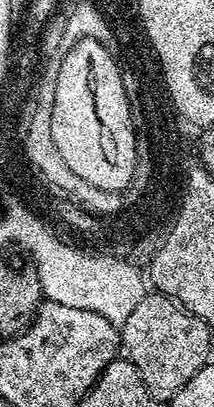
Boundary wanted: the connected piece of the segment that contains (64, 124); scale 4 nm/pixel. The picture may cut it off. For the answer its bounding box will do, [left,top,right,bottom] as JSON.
[50,40,136,192]

